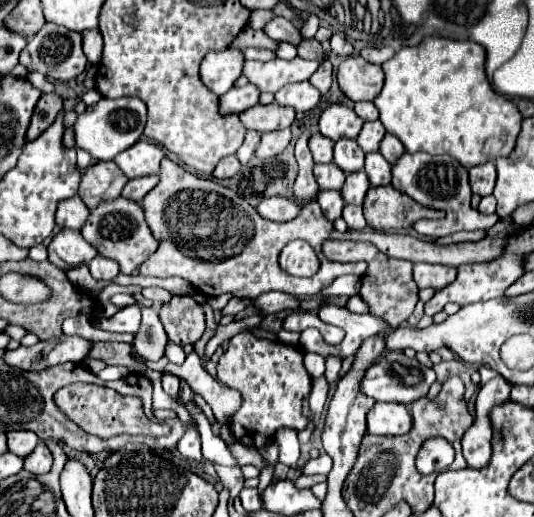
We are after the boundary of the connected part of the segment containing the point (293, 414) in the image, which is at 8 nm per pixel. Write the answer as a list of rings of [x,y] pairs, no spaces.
[[[251,331],[237,333],[227,351],[221,355],[217,363],[217,381],[223,385],[237,389],[241,393],[241,407],[231,419],[231,427],[243,429],[235,437],[235,441],[245,443],[245,437],[253,447],[261,449],[275,441],[275,433],[283,427],[293,431],[303,431],[307,427],[307,417],[301,413],[303,397],[311,391],[311,375],[303,367],[303,347],[299,345],[283,345],[279,341],[259,339]]]

